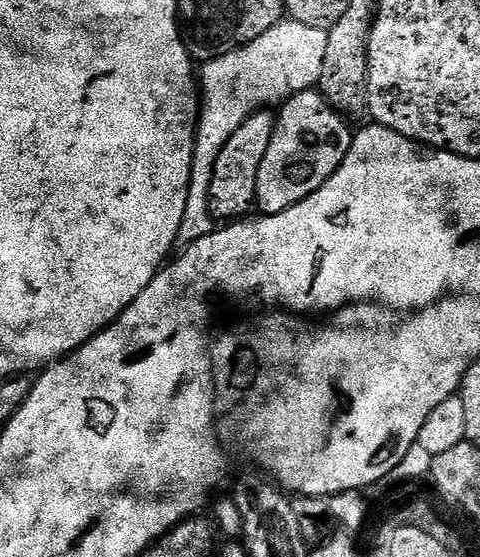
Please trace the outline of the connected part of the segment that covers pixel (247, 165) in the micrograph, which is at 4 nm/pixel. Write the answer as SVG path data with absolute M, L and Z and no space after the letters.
M271 110L254 112L252 116L245 118L245 122L241 122L241 126L237 126L233 138L229 138L225 146L221 146L217 166L213 166L213 182L209 182L209 202L216 221L231 222L236 218L246 217L256 207L257 170L261 170L261 158L265 150L269 150L276 119L276 113Z

